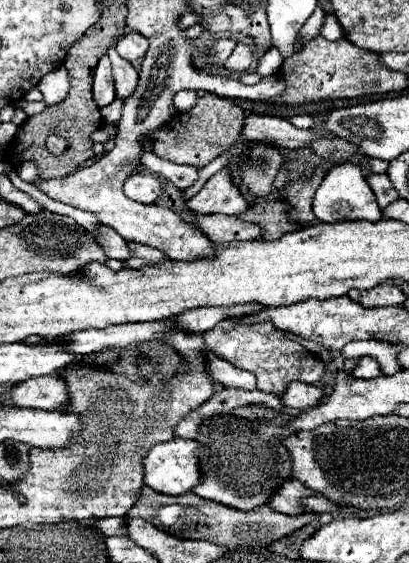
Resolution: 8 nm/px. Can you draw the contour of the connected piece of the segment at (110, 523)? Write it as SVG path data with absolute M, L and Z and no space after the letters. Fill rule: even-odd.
M106 517L106 519L92 519L92 525L98 529L102 529L104 535L126 535L126 529L122 529L124 521L120 521L120 517ZM118 529L122 529L122 533L118 533Z

